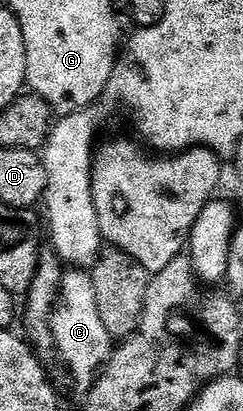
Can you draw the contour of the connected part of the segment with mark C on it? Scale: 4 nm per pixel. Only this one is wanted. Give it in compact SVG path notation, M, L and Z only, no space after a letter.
M78 267L63 272L62 288L56 298L54 311L50 314L48 333L52 341L54 337L58 357L66 364L71 379L83 387L93 385L112 352L112 338L96 309L96 294L89 272Z

